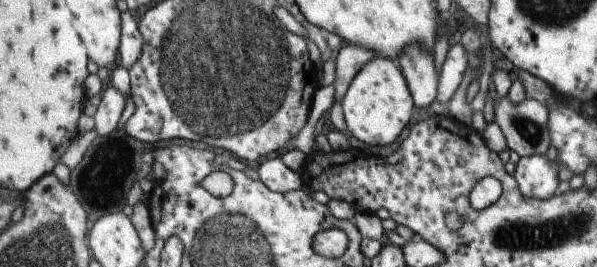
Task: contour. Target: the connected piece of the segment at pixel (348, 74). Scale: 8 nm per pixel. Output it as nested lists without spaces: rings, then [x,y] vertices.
[[[342,44],[336,57],[334,103],[342,103],[355,77],[377,56],[373,49]]]

